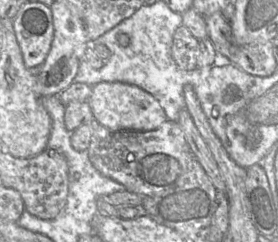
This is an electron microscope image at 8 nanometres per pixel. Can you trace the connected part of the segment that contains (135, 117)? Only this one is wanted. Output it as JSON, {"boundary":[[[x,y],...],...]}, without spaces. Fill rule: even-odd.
{"boundary":[[[101,82],[94,85],[88,103],[94,119],[111,131],[151,131],[167,120],[160,103],[151,94],[125,83]]]}

